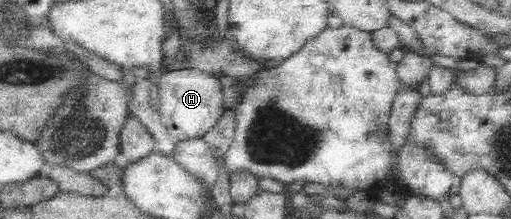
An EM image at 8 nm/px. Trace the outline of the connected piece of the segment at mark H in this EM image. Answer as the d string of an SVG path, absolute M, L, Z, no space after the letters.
M194 69L164 72L158 77L161 119L175 145L183 140L203 138L216 123L224 107L219 79Z

